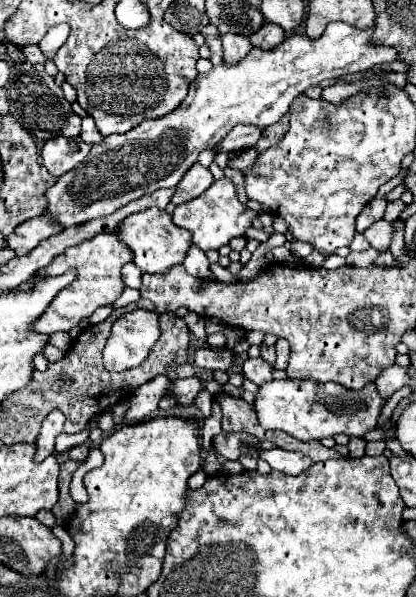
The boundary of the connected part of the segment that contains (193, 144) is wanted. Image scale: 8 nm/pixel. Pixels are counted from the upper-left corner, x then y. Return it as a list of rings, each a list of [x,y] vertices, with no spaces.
[[[329,23],[325,33],[315,41],[309,39],[307,35],[291,35],[279,47],[271,51],[251,49],[251,53],[235,66],[223,65],[221,61],[221,37],[207,37],[205,43],[211,49],[213,68],[208,73],[198,74],[195,81],[189,85],[189,95],[183,99],[183,103],[173,113],[161,119],[147,119],[123,135],[109,135],[99,145],[93,145],[85,161],[81,161],[81,165],[77,165],[75,169],[59,177],[57,183],[47,189],[45,197],[49,205],[45,213],[55,217],[63,225],[63,229],[67,229],[77,223],[105,217],[117,211],[119,207],[127,205],[129,201],[149,195],[157,189],[175,187],[183,179],[187,169],[197,161],[197,155],[205,149],[215,147],[237,123],[247,123],[247,125],[257,125],[257,127],[273,125],[289,111],[293,99],[301,95],[307,87],[315,87],[323,79],[367,71],[373,65],[397,61],[397,51],[393,47],[373,45],[371,35],[373,35],[373,29],[359,31],[345,23]]]

